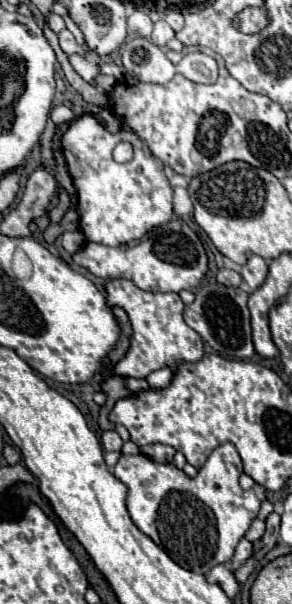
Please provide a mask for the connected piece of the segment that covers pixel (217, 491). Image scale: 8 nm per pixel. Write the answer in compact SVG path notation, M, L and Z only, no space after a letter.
M233 443L217 447L195 479L189 479L173 463L161 465L145 455L123 455L115 465L115 477L129 487L127 509L133 523L151 537L177 565L193 573L207 573L219 563L229 563L239 539L247 533L265 499L263 487L245 491L239 485L243 473Z

